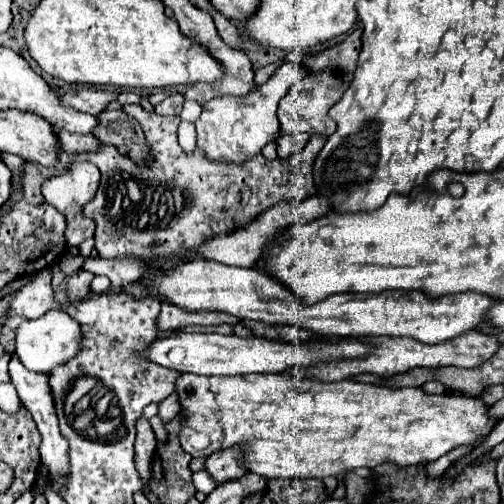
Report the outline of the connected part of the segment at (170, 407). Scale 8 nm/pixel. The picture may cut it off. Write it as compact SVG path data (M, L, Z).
M173 392L167 400L163 400L163 402L159 404L159 416L163 418L163 422L169 422L171 418L177 416L179 408L181 408L181 404L179 404L179 396L177 396L177 392Z

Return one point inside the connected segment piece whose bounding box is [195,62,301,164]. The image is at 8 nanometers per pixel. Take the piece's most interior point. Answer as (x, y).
(232, 129)

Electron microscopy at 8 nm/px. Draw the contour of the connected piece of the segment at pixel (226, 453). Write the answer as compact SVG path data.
M231 448L231 450L221 450L211 454L211 458L207 458L205 470L209 470L209 474L217 480L217 484L227 482L231 478L241 478L245 474L245 468L241 466L241 450Z

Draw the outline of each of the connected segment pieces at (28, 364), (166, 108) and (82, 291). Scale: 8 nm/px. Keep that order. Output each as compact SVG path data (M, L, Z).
M49 310L37 320L25 320L17 328L17 350L21 364L33 372L51 372L57 366L69 362L81 352L83 332L77 320L67 316L63 310Z
M173 94L173 96L167 96L161 104L154 107L154 112L157 114L163 114L163 116L171 116L171 114L179 114L181 108L183 108L183 94Z
M79 270L75 272L69 280L67 280L67 288L65 288L65 294L69 298L69 302L77 302L77 300L83 300L85 296L89 296L89 284L95 276L87 270Z

